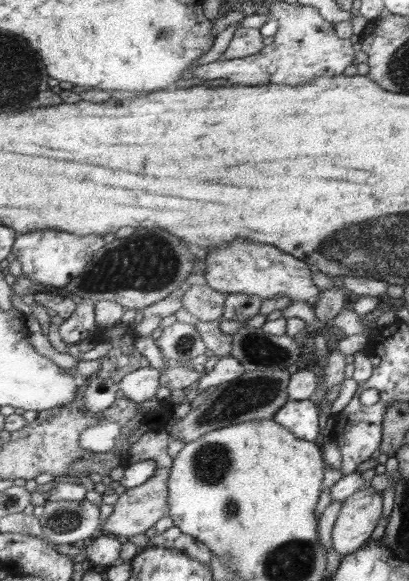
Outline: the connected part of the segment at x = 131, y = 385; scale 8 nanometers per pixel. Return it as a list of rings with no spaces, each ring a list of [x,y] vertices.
[[[148,365],[126,374],[118,383],[118,389],[123,393],[123,397],[140,404],[146,400],[154,399],[160,386],[160,375],[160,370]]]

